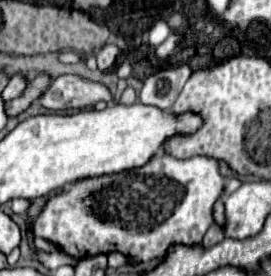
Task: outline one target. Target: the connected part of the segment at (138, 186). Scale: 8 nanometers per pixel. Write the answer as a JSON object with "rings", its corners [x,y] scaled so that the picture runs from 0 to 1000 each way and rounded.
{"rings":[[[576,558],[539,601],[494,609],[480,623],[435,623],[369,645],[295,652],[229,703],[185,717],[133,790],[125,848],[221,891],[266,935],[332,935],[362,920],[443,913],[502,942],[598,942],[620,928],[627,891],[731,891],[760,833],[790,812],[790,739],[827,703],[827,638],[812,630],[812,594],[790,572],[716,565],[694,580],[657,580],[627,558]]]}

